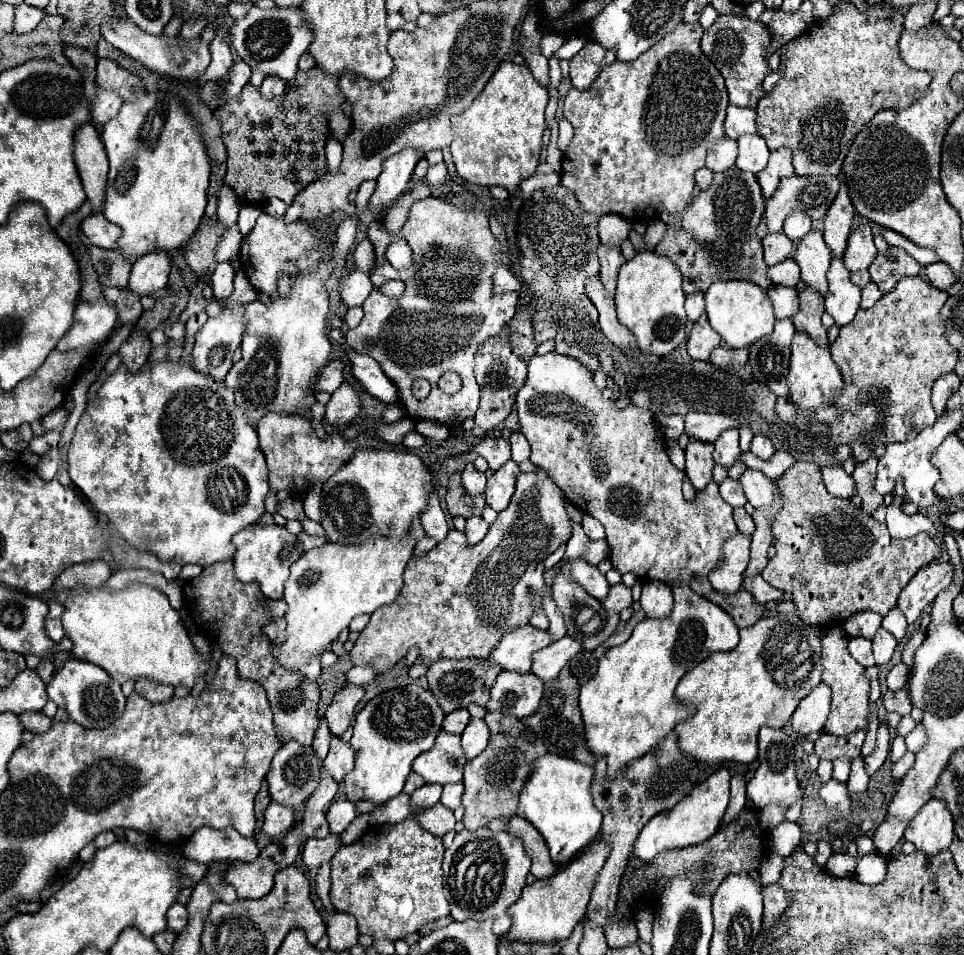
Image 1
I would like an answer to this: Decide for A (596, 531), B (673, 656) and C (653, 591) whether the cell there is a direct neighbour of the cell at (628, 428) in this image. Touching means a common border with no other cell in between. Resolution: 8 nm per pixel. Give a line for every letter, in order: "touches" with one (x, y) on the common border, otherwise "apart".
A: touches (597, 521)
B: touches (681, 584)
C: touches (659, 581)

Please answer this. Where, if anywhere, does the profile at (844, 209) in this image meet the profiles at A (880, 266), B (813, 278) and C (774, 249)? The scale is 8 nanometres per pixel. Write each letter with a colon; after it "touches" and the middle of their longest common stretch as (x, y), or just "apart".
A: apart
B: touches (827, 245)
C: apart

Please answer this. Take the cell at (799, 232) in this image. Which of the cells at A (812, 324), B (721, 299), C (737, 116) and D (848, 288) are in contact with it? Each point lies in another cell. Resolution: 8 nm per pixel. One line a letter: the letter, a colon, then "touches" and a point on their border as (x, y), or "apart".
A: apart
B: apart
C: apart
D: apart

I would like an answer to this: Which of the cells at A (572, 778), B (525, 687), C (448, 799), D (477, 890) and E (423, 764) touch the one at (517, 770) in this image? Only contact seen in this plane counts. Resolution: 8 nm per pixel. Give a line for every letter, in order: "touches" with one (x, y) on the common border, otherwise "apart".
A: touches (527, 781)
B: touches (504, 714)
C: touches (462, 793)
D: touches (476, 829)
E: touches (463, 771)

